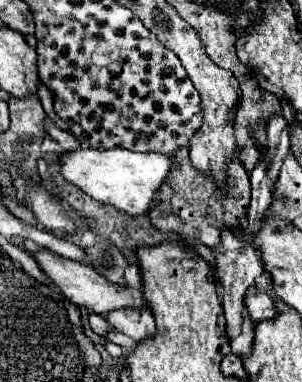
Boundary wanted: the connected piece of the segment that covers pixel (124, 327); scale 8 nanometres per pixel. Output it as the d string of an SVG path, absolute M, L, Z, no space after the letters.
M118 309L106 313L106 319L116 331L122 331L138 343L156 335L156 323L148 309Z

